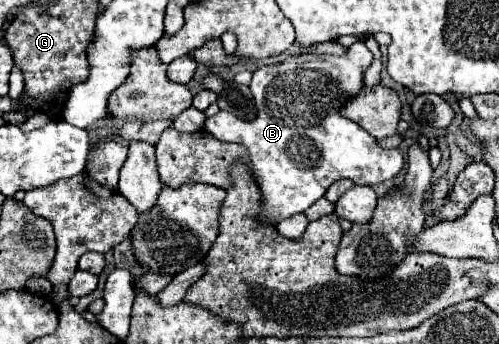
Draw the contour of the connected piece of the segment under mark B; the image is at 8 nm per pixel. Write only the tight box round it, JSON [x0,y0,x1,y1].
[206,42,404,222]

